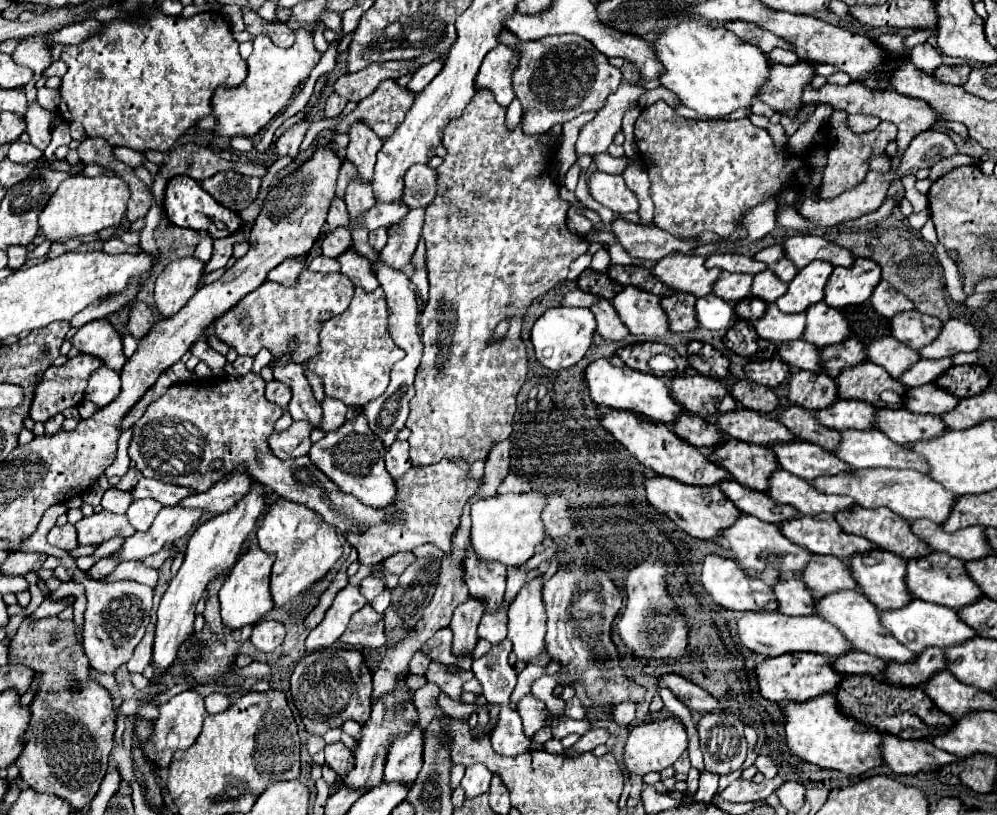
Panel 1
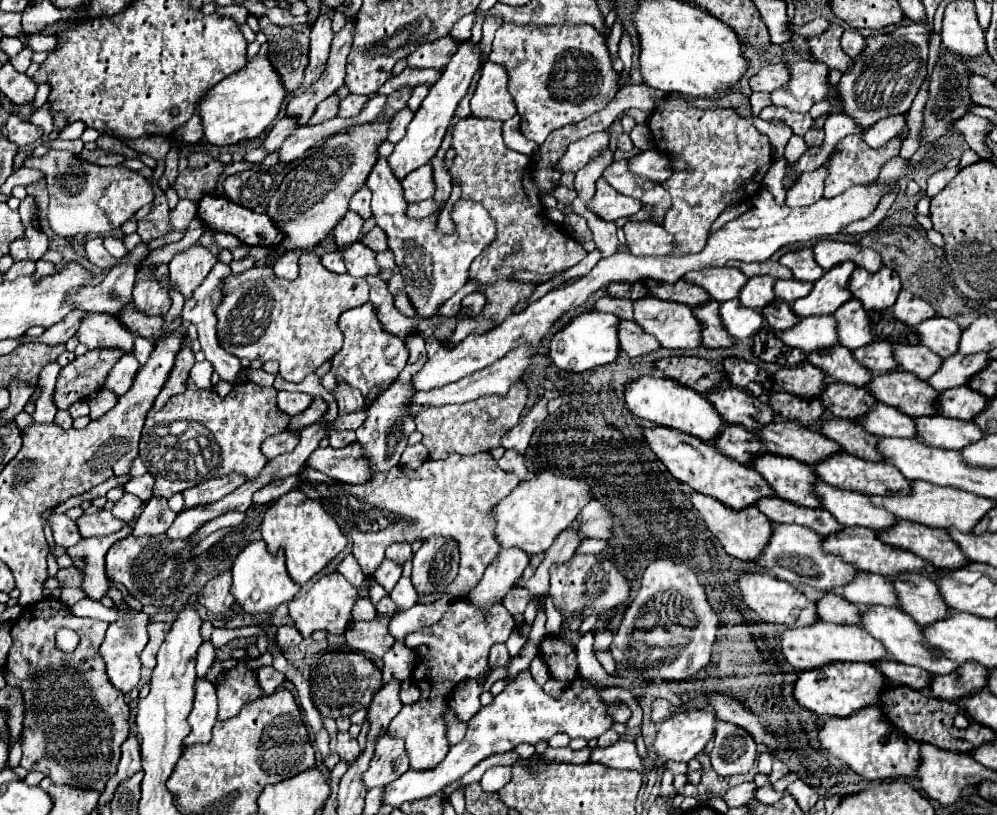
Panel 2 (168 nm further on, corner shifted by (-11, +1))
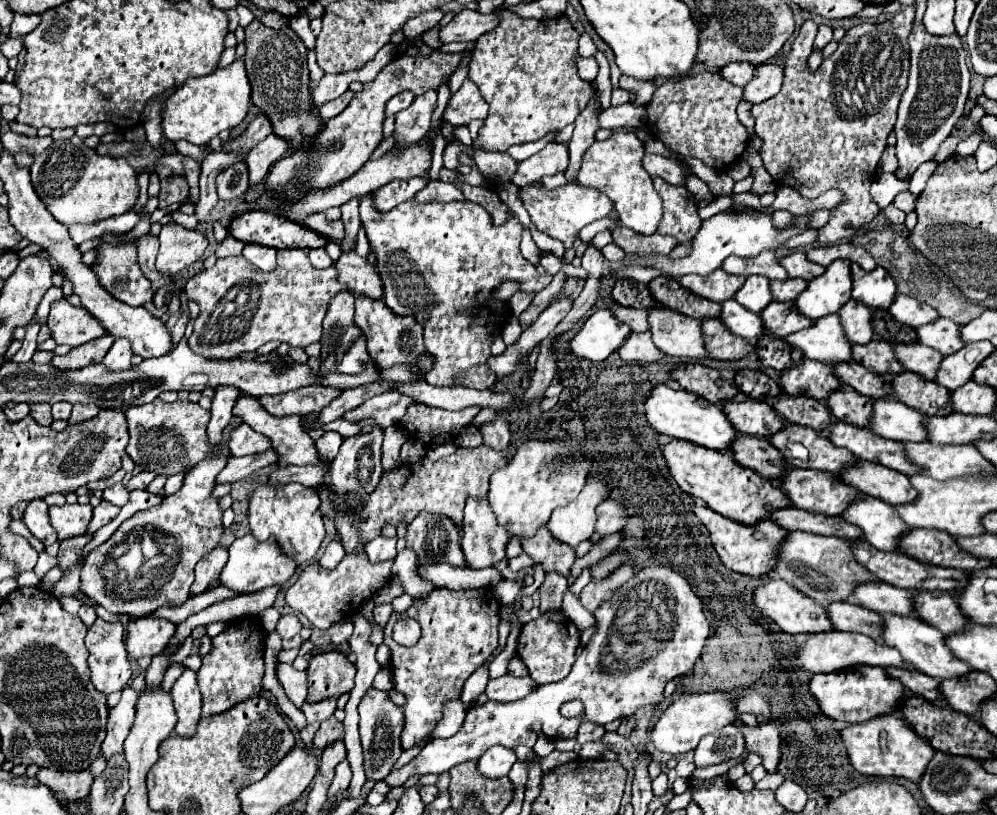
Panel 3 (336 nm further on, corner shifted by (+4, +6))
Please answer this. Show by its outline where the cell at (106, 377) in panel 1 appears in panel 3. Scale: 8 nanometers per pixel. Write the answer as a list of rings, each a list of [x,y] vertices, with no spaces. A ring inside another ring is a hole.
[[[116,338],[108,354],[104,356],[102,364],[108,366],[108,370],[128,370],[130,358],[132,358],[130,342],[126,338]]]

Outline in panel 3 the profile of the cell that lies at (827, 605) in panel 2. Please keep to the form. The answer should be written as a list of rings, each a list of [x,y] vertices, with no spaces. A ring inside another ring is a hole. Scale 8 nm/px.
[[[832,602],[826,606],[826,614],[836,630],[860,632],[870,638],[880,638],[880,614],[850,604],[850,602]]]

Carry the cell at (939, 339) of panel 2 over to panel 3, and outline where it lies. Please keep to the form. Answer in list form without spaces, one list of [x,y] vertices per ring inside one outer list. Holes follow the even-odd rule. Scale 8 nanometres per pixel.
[[[938,318],[936,322],[930,322],[918,328],[918,340],[938,350],[942,356],[954,354],[964,346],[958,334],[960,334],[960,326],[948,318]]]

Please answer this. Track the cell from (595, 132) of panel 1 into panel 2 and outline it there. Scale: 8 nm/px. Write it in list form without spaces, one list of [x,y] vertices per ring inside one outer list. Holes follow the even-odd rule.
[[[609,131],[591,133],[567,147],[567,151],[561,155],[561,159],[555,163],[555,169],[561,173],[577,173],[581,167],[587,165],[587,161],[597,155],[603,147],[609,145]]]

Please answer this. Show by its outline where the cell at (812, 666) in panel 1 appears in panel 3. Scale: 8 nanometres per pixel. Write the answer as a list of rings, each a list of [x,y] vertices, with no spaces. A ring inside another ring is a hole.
[[[858,666],[852,670],[840,670],[836,674],[814,674],[808,688],[822,714],[832,720],[842,720],[850,724],[864,722],[878,714],[888,714],[896,710],[900,696],[904,694],[904,686],[892,680],[884,670],[876,670],[876,666]]]

